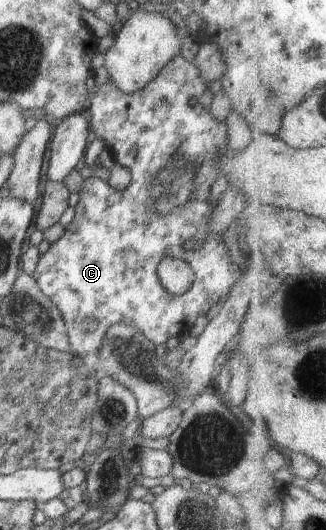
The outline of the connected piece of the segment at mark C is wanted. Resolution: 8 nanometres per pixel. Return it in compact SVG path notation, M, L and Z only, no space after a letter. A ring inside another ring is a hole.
M182 55L172 58L170 62L160 71L160 74L151 80L150 83L142 87L142 90L136 90L132 93L124 93L109 80L106 84L96 87L91 93L90 99L88 100L86 114L89 118L90 124L92 124L92 130L96 133L96 136L100 140L104 140L106 146L111 150L114 155L115 160L125 166L131 172L132 182L128 188L122 190L116 190L112 188L108 181L99 179L98 177L88 177L83 180L82 189L79 191L79 201L75 206L75 215L66 228L64 228L64 234L54 243L50 244L50 248L44 254L40 255L38 258L38 264L33 271L32 276L36 280L37 285L40 287L42 294L46 295L46 298L50 299L50 302L54 303L54 306L58 308L58 312L62 314L64 319L64 326L66 326L66 334L68 334L68 340L70 341L70 346L72 346L73 353L76 355L83 352L93 353L98 355L100 352L100 346L106 338L106 334L112 329L115 324L130 324L134 326L134 330L140 334L144 334L150 342L155 345L164 345L170 338L174 336L183 336L190 331L196 318L206 314L212 306L218 302L221 302L230 292L232 286L238 282L240 274L242 272L241 263L237 259L237 254L235 252L235 242L234 240L224 239L223 236L213 236L208 230L210 230L210 219L212 218L212 211L215 209L213 206L208 206L206 202L198 202L193 200L200 194L198 190L198 185L202 180L203 174L212 171L212 174L216 174L219 170L220 164L218 164L219 159L229 151L230 146L237 141L238 133L236 127L232 123L232 120L216 120L212 113L210 112L210 105L212 104L213 94L210 91L209 85L204 83L202 76L194 63L184 60ZM191 100L196 100L196 104L192 104ZM213 236L213 240L210 244L204 246L196 246L192 250L184 249L184 243L190 239L195 242L208 243L208 239ZM170 256L172 258L178 258L184 260L186 264L190 265L190 268L195 273L194 284L192 288L185 292L183 295L173 295L170 294L160 284L158 280L158 274L156 274L156 268L160 264L162 258ZM84 320L96 320L96 330L94 332L88 332L82 324Z

